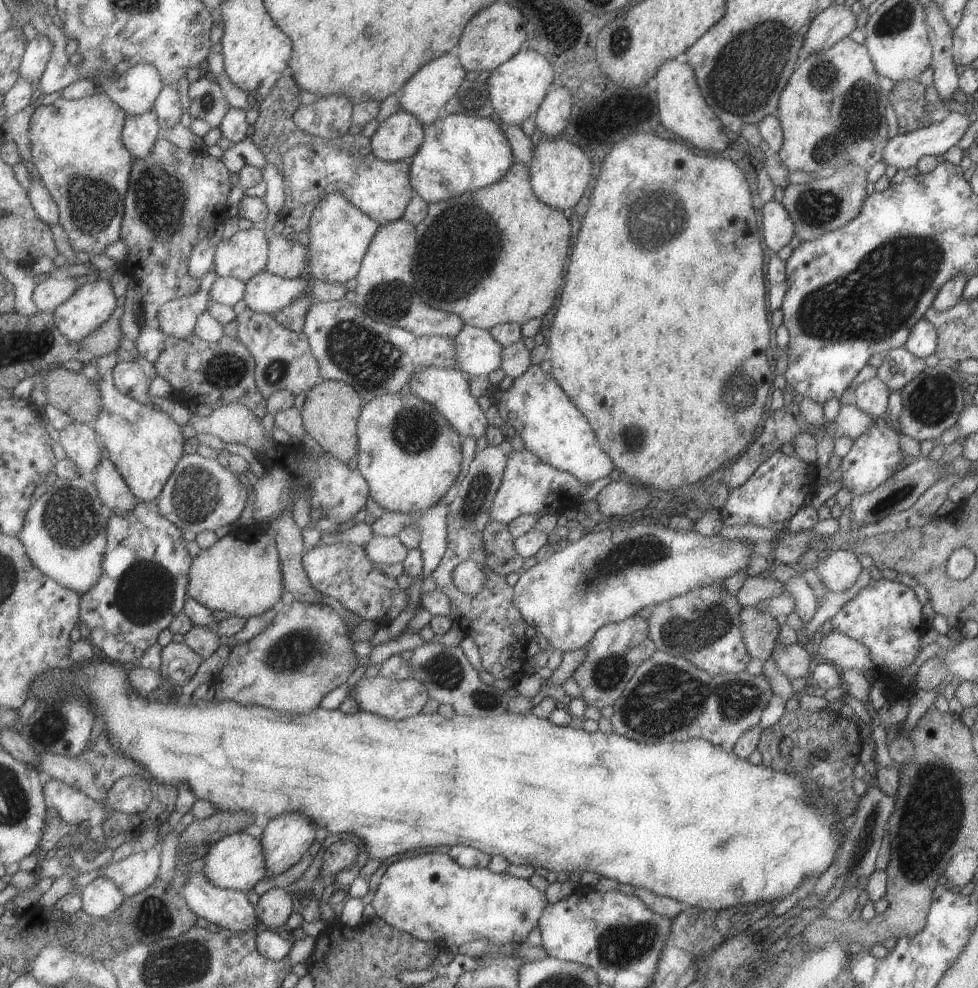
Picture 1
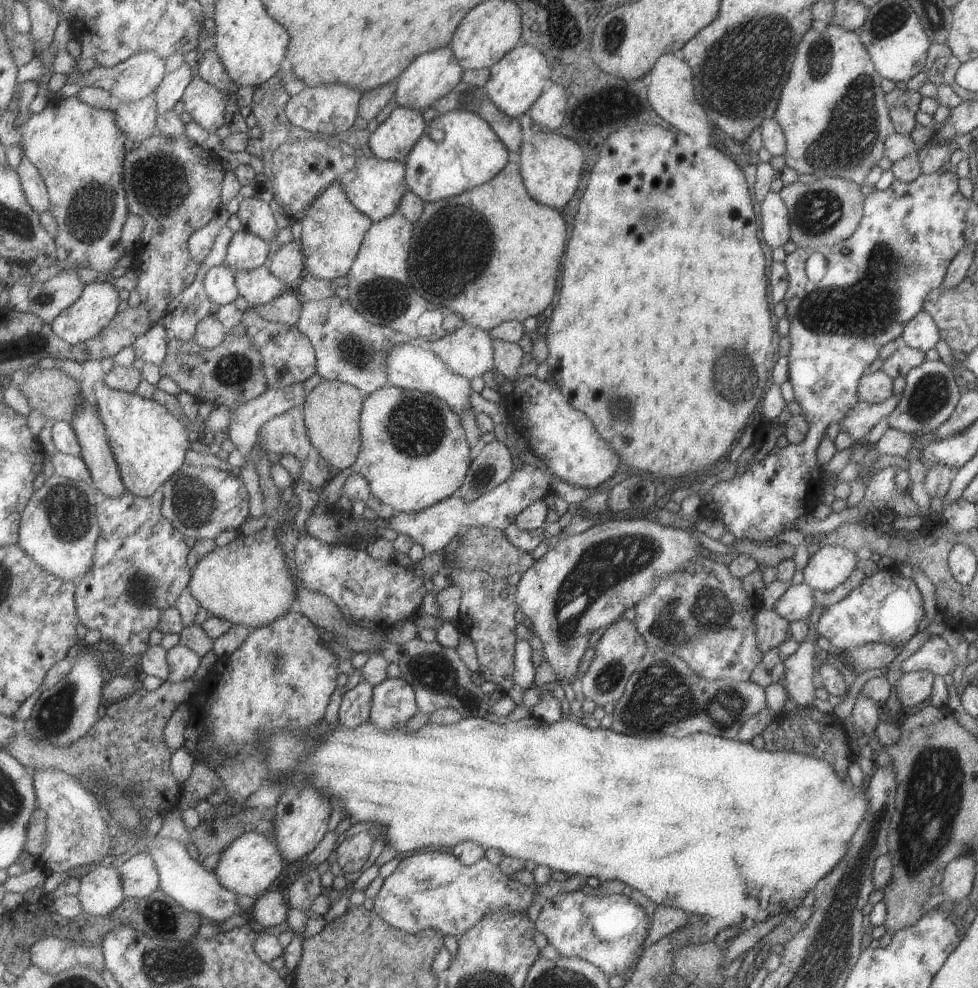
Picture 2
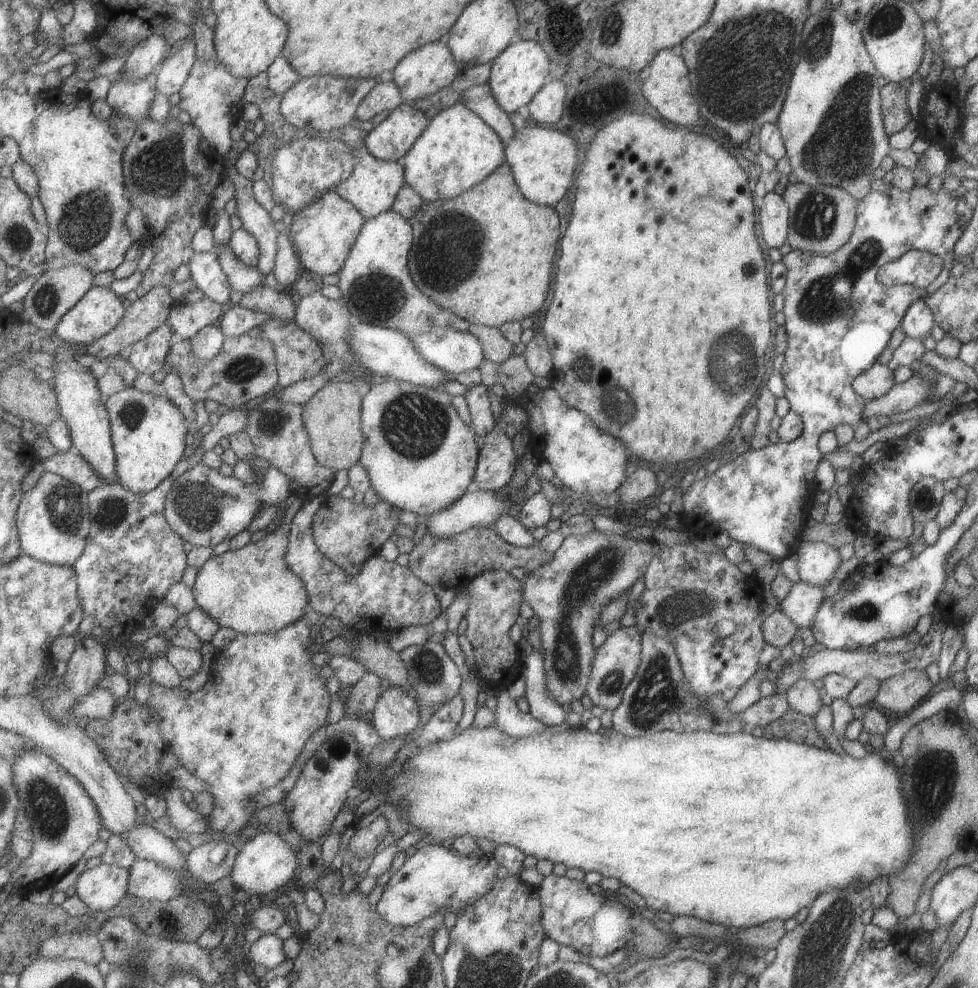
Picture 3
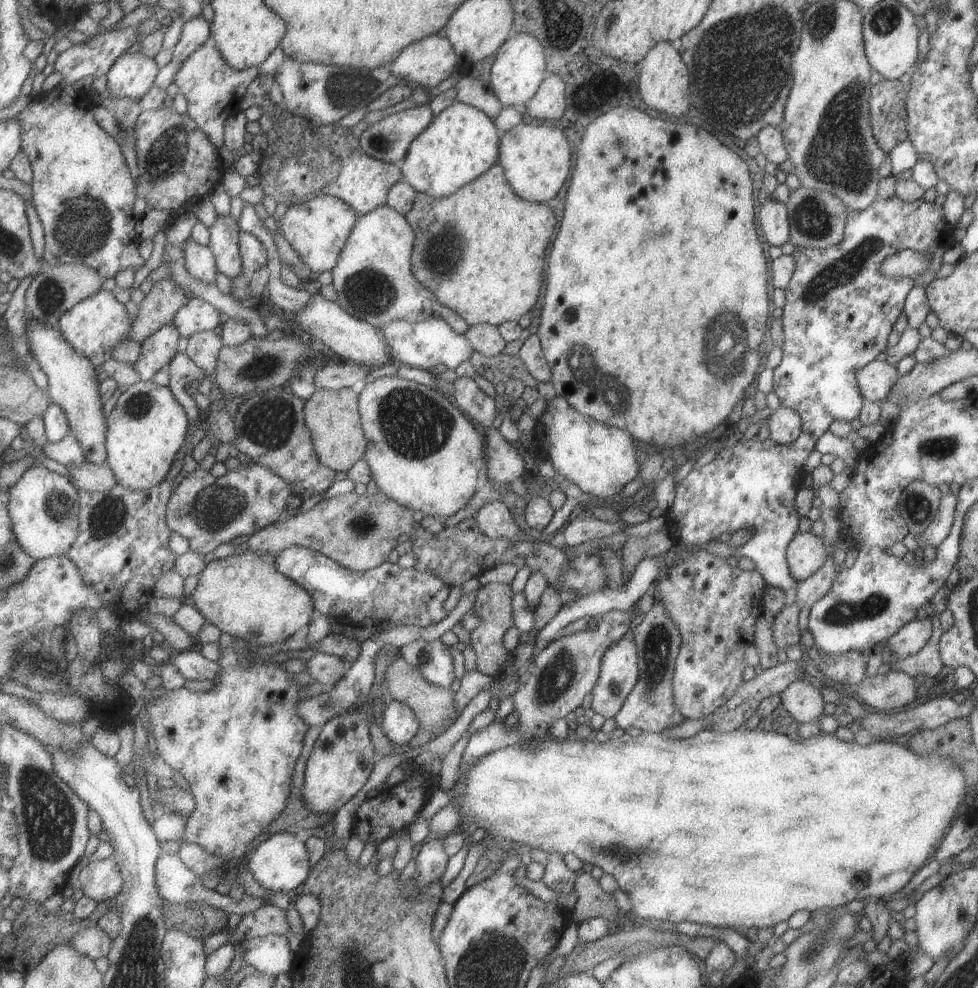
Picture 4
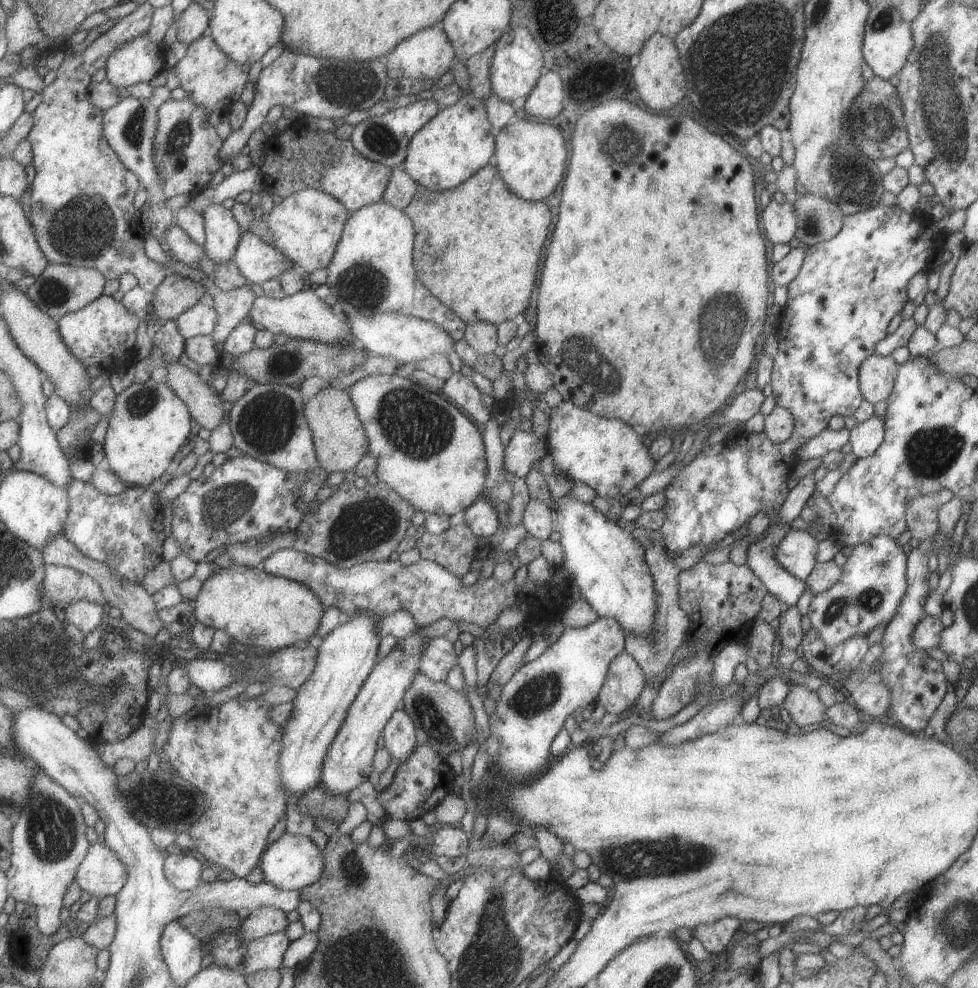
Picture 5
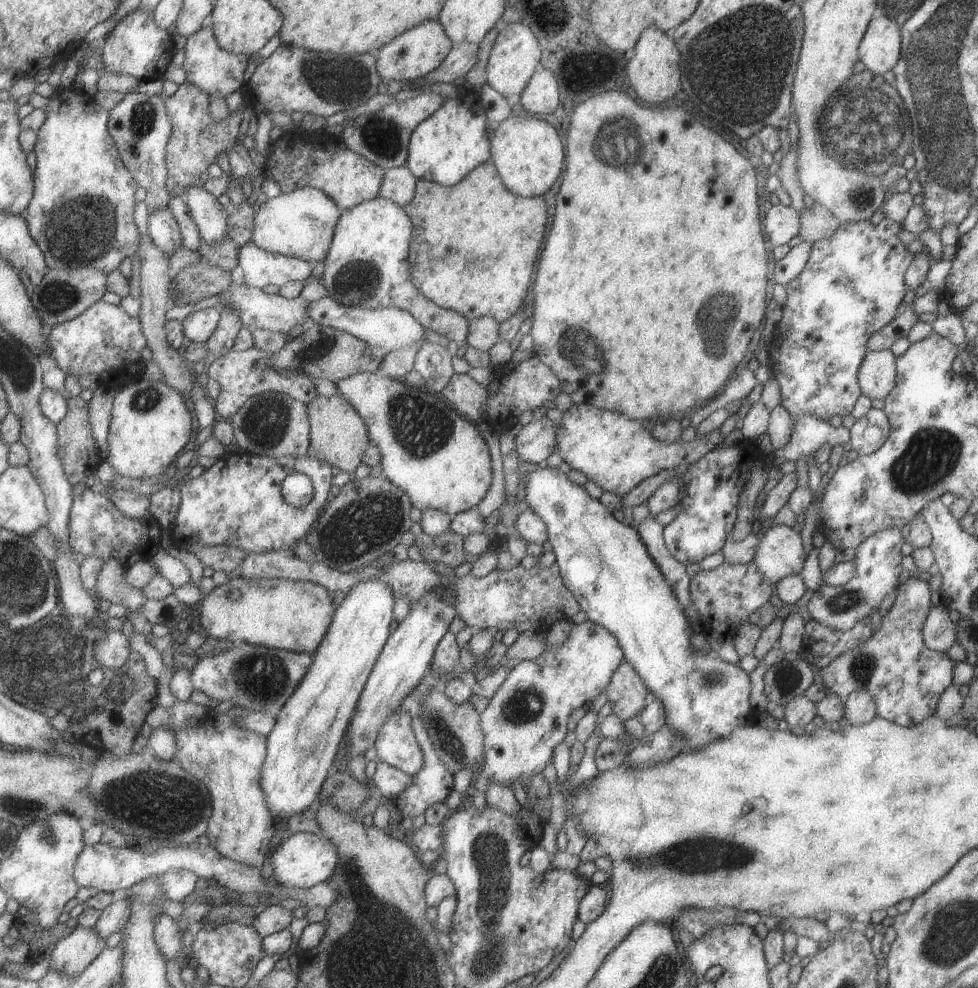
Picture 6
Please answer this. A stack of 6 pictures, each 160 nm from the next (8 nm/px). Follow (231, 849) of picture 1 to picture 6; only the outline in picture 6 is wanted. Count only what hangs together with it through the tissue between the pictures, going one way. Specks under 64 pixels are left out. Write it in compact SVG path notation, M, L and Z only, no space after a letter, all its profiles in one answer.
M311 833L290 834L271 858L274 866L273 878L281 885L295 888L311 888L328 882L339 866L340 859L336 844L325 836Z

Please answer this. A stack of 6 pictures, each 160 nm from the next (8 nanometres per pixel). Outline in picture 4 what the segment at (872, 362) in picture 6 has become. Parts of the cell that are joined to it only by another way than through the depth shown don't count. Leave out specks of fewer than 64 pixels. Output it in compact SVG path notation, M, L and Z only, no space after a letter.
M873 359L856 370L856 385L863 400L880 403L885 400L889 389L898 379L893 365Z

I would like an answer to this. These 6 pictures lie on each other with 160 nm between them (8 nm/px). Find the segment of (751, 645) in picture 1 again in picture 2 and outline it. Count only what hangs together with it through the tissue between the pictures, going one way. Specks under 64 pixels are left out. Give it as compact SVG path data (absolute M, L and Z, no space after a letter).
M757 606L754 614L754 633L757 648L764 654L767 650L778 647L787 639L787 622L773 609Z

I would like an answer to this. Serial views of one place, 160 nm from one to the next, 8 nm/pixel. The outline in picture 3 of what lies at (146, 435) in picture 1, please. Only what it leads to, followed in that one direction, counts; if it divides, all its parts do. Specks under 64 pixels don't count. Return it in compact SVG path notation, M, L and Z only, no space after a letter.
M135 386L105 398L105 404L110 412L118 456L118 481L137 494L154 491L163 480L174 474L185 456L190 443L187 433L192 430L187 417L167 397L144 393Z

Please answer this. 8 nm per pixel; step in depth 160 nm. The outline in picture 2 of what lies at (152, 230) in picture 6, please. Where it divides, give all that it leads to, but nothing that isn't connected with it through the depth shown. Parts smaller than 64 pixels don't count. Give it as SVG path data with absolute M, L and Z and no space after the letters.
M225 265L212 266L204 283L216 307L235 302L242 296L237 286L236 273Z

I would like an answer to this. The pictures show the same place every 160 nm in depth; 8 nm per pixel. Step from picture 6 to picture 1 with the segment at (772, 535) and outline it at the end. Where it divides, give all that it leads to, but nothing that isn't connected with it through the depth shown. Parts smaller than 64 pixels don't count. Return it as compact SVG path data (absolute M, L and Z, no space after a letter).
M838 549L829 553L827 558L818 560L813 572L830 592L843 592L857 580L862 568L857 556Z

